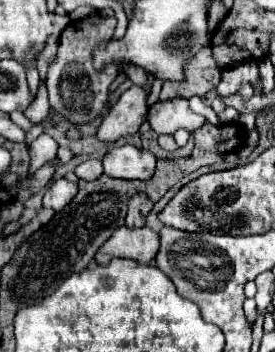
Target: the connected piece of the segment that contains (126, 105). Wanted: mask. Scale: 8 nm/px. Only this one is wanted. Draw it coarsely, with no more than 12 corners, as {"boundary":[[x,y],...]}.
{"boundary":[[134,85],[104,115],[100,143],[138,133],[146,93]]}

